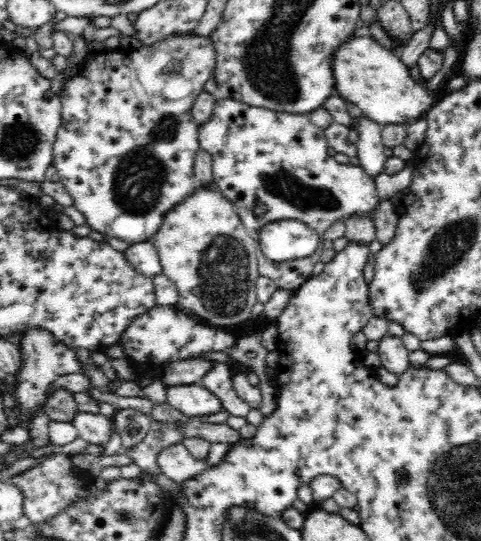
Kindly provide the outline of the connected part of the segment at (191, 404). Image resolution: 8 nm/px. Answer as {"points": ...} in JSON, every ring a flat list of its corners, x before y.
{"points":[[174,385,166,387,167,402,188,417,201,418,224,410,222,401,206,387,200,385]]}

